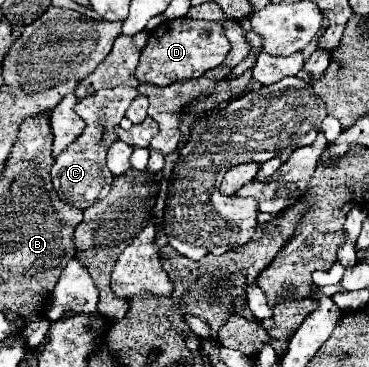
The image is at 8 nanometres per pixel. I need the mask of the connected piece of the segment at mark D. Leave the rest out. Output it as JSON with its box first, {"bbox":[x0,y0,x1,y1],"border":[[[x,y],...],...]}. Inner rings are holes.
{"bbox":[137,19,231,87],"border":[[[177,19],[165,21],[157,27],[157,31],[149,33],[149,41],[141,51],[141,61],[137,67],[137,81],[151,83],[157,87],[167,87],[175,81],[197,79],[205,71],[223,63],[231,49],[229,39],[225,37],[223,23],[217,21],[193,21],[193,19]]]}

